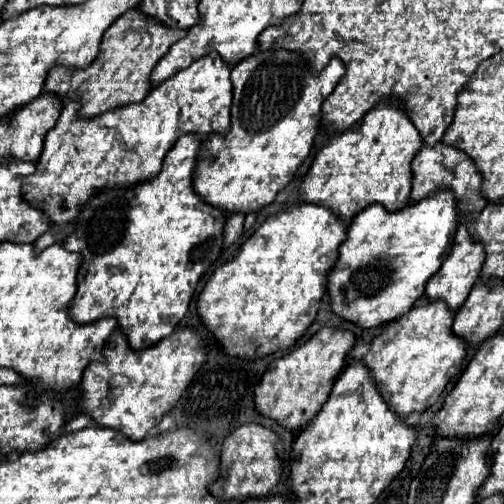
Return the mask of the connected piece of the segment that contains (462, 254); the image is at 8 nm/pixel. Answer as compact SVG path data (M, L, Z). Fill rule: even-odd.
M460 225L456 235L454 235L454 245L450 249L450 255L444 259L440 271L426 283L426 297L428 301L446 301L448 309L458 311L458 307L462 307L462 303L466 301L470 289L474 287L474 283L480 277L480 265L484 263L484 249L480 249L480 245L476 245L470 239L470 233L466 229L466 225Z

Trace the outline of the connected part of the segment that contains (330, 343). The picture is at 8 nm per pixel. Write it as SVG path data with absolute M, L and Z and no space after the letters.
M322 327L312 339L308 339L296 351L272 361L266 373L260 379L260 385L254 389L254 405L256 411L264 417L278 421L284 429L298 433L308 425L322 405L328 401L330 389L336 377L344 369L344 361L348 351L354 347L354 335L350 331Z

